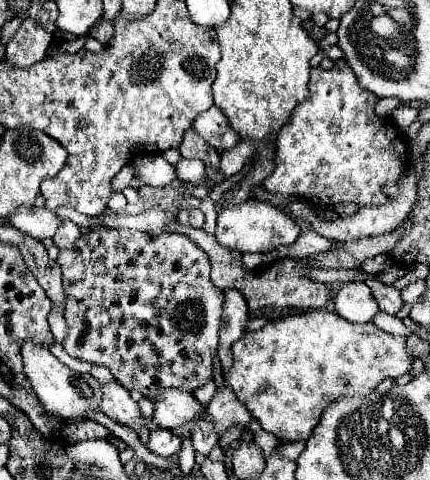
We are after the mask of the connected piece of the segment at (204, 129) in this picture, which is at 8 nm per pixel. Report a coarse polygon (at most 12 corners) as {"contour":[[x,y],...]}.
{"contour":[[219,107],[193,121],[199,135],[237,135]]}

